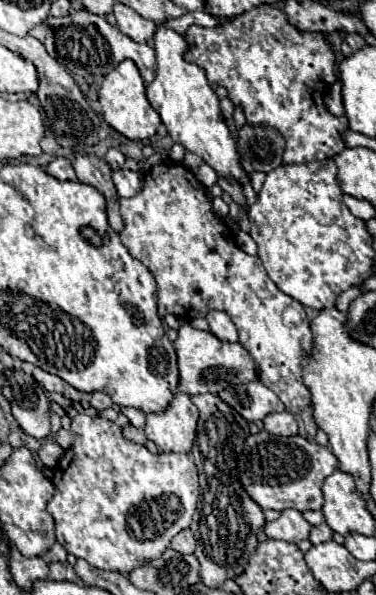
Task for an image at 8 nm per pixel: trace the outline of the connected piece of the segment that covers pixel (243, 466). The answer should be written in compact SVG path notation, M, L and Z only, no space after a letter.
M263 430L245 440L243 452L237 458L237 478L243 490L249 494L249 498L257 502L261 508L271 508L279 512L295 508L299 512L305 512L321 510L323 506L321 484L329 474L337 470L337 466L339 460L325 446L309 442L301 436L285 438Z

